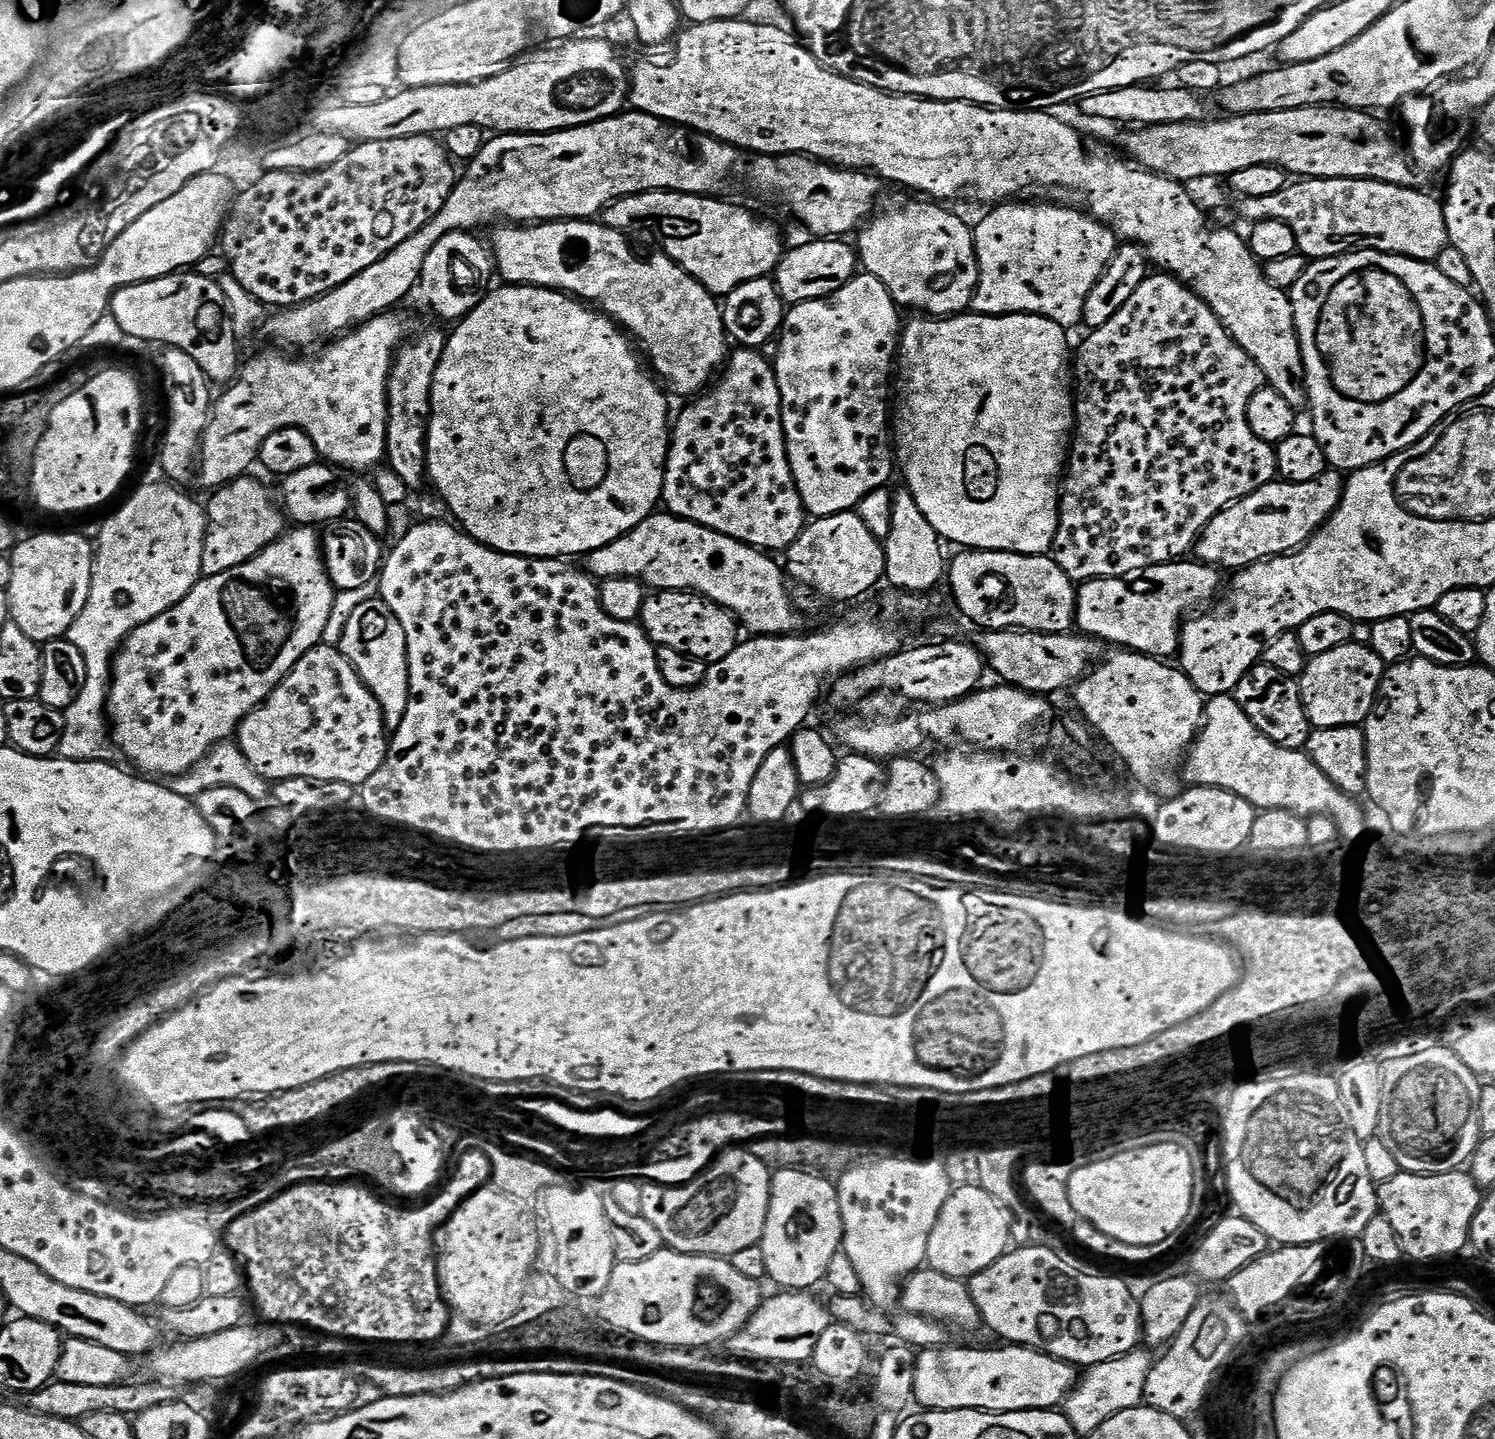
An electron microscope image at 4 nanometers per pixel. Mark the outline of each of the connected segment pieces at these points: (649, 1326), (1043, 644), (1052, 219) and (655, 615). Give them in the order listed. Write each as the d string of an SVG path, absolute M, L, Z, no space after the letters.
M667 1246L642 1262L616 1263L598 1305L610 1328L662 1346L711 1348L739 1337L760 1308L761 1285L734 1270L731 1259L675 1252Z
M984 630L974 640L987 667L1001 676L1005 685L1020 688L1024 692L1049 694L1071 689L1084 679L1090 666L1101 659L1101 641L1093 640L1083 634L1066 632L993 632Z
M1005 202L993 207L989 216L974 224L972 241L976 247L980 285L976 287L971 311L982 316L1045 316L1061 324L1065 330L1072 330L1084 319L1088 295L1112 261L1118 247L1118 237L1091 218L1075 216L1072 213L1075 211L1048 202L1041 203L1044 204L1041 208L1035 208L1032 204L1035 203Z
M657 591L645 599L640 608L638 623L657 648L678 650L690 658L715 662L726 658L736 648L738 621L731 612L695 592Z

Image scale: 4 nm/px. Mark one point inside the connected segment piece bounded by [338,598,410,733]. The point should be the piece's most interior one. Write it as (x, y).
(373, 641)

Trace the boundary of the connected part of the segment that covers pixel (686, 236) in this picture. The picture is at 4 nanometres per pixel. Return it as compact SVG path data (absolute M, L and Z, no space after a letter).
M681 192L634 194L608 205L602 213L602 223L607 228L625 234L632 234L632 231L649 232L660 243L659 251L663 255L670 257L679 268L686 270L707 292L717 298L729 296L746 282L771 277L786 251L786 245L780 241L774 225L759 220L754 213L747 212L736 204L727 204L724 198L711 196L695 196Z

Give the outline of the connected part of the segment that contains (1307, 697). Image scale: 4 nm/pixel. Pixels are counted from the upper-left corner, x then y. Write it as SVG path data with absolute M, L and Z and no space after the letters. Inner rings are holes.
M1343 644L1326 654L1311 657L1300 673L1300 693L1313 728L1360 726L1372 713L1380 695L1386 665L1367 644Z

